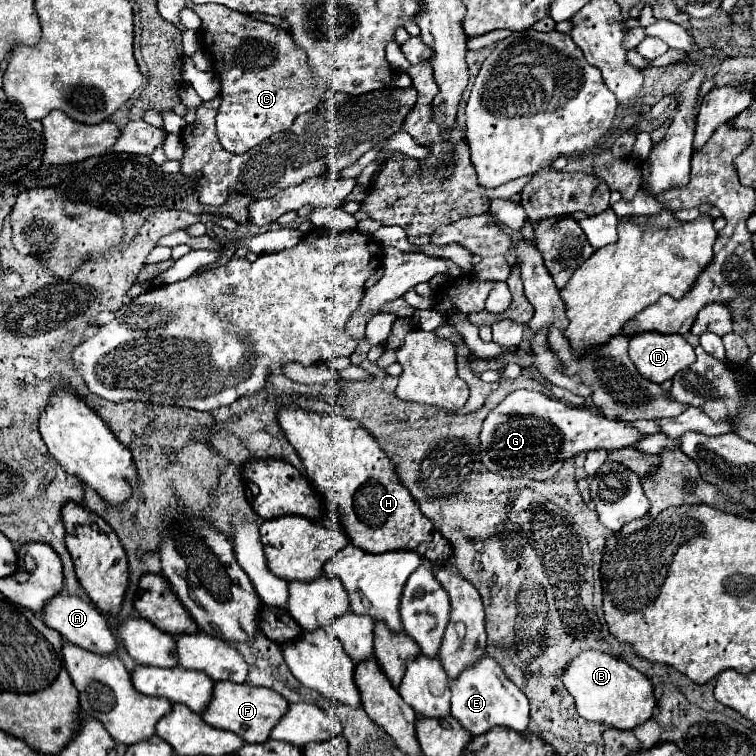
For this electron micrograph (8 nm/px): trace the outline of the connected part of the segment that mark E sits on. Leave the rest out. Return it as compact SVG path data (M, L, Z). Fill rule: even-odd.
M484 655L480 661L464 669L456 679L452 679L450 691L452 691L450 715L456 717L460 725L472 735L486 733L496 725L510 727L518 733L524 733L524 729L528 729L530 709L526 695L506 677L502 667L490 655Z

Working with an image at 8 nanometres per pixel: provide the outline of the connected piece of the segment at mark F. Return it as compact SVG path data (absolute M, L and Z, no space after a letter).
M218 681L214 683L214 693L208 707L202 711L202 719L208 725L236 733L246 743L262 743L262 741L268 741L272 727L280 721L286 709L288 709L288 701L280 693L268 687L258 687L246 681L240 685L232 681L222 681L222 683Z

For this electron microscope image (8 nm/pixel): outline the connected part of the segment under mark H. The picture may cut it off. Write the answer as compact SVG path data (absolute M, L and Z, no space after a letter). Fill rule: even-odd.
M290 405L278 411L278 423L300 455L314 489L322 495L324 516L340 521L356 547L368 553L406 549L420 553L432 563L448 561L452 555L448 541L422 514L408 489L398 481L394 463L382 451L372 433L360 427L358 421L342 415L318 415L298 405Z

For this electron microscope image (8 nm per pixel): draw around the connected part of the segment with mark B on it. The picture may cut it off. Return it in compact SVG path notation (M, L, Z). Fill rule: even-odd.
M584 651L576 655L572 661L568 661L562 681L566 683L568 693L574 697L578 715L588 721L606 723L614 729L634 729L652 719L656 707L652 683L638 669L608 653Z

